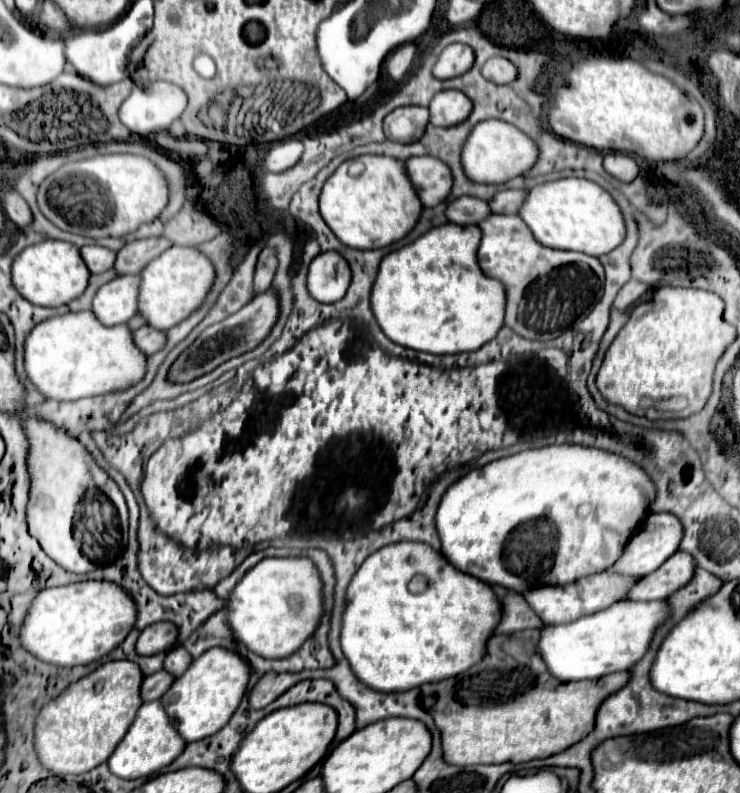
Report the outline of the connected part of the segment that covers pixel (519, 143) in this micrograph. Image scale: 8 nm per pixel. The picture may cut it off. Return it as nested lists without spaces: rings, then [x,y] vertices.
[[[483,120],[479,122],[471,134],[467,136],[461,152],[461,166],[465,176],[479,184],[503,184],[515,176],[525,174],[537,160],[537,146],[535,142],[503,120]]]

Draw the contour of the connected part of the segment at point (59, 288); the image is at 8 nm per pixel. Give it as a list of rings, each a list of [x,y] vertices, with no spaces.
[[[43,240],[39,244],[23,248],[23,252],[19,252],[13,260],[11,276],[13,286],[25,300],[37,306],[51,308],[69,304],[71,298],[83,294],[83,288],[87,286],[89,280],[89,272],[87,266],[83,264],[83,258],[79,256],[79,248],[63,240]]]

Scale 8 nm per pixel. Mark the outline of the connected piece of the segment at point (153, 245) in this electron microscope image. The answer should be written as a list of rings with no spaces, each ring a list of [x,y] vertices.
[[[143,238],[127,242],[119,252],[115,260],[117,274],[139,274],[143,266],[147,266],[155,256],[165,252],[165,248],[171,246],[167,238]]]

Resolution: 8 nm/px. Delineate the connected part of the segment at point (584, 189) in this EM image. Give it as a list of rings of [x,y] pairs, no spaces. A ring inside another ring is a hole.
[[[561,178],[533,186],[527,190],[517,214],[529,226],[535,240],[547,248],[601,256],[617,248],[625,236],[625,222],[615,200],[599,184],[585,178]]]

